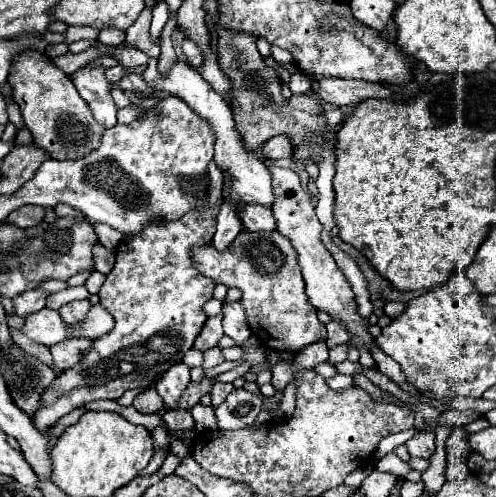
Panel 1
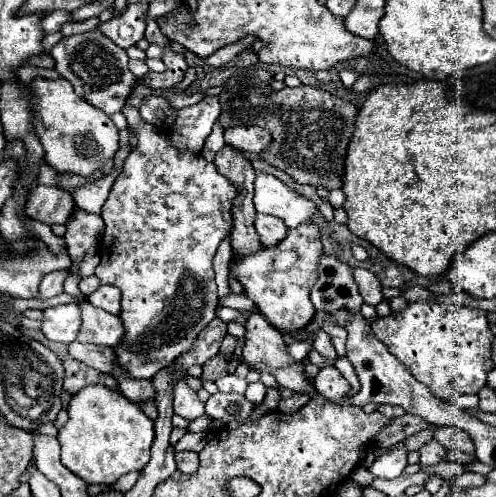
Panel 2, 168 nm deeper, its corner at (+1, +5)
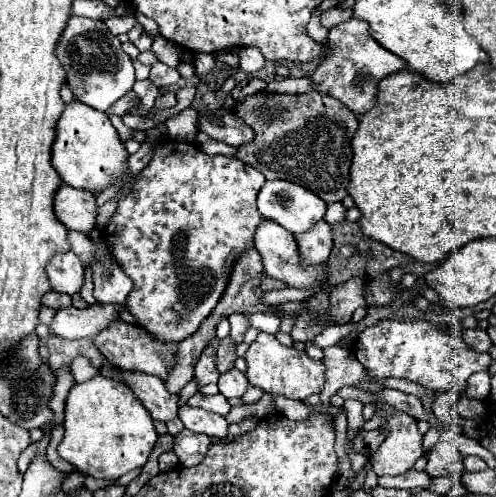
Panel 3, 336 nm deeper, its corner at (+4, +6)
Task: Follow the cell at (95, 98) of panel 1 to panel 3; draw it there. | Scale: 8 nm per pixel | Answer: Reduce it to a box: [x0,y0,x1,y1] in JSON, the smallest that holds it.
[56,18,136,112]

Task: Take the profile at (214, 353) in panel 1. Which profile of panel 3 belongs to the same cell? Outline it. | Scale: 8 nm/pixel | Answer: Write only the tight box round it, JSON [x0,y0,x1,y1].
[228,314,248,344]

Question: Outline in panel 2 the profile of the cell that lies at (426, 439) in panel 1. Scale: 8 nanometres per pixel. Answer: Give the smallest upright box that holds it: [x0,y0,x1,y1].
[419,439,447,465]

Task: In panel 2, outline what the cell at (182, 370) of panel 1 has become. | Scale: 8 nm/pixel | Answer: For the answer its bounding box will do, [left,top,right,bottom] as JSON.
[173,381,205,421]

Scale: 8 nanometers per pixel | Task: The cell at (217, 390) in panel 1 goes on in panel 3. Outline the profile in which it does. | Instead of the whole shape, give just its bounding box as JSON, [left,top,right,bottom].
[218,368,248,400]

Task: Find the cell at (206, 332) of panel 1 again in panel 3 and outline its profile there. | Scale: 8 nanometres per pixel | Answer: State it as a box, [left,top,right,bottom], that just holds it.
[194,338,220,386]

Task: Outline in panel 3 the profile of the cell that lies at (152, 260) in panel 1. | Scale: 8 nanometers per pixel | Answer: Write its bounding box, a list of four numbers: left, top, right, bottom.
[102,140,264,344]

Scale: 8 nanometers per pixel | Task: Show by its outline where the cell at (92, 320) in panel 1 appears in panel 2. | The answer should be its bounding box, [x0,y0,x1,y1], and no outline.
[89,285,121,313]

